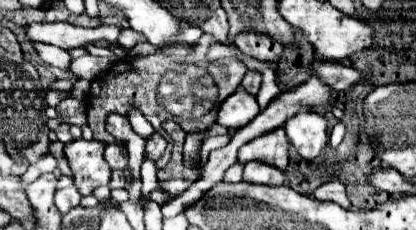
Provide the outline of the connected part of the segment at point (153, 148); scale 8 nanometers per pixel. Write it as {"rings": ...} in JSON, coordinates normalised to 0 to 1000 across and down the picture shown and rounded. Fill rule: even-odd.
{"rings":[[[375,578],[375,587],[356,613],[356,630],[351,630],[351,683],[365,691],[365,700],[380,700],[380,683],[385,683],[389,657],[394,657],[394,639],[399,639],[399,613]]]}

